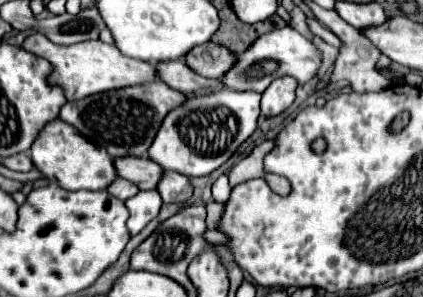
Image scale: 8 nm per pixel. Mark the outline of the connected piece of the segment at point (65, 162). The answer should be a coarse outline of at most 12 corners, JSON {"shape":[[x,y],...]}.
{"shape":[[62,119],[32,145],[36,169],[68,191],[102,191],[114,159]]}

